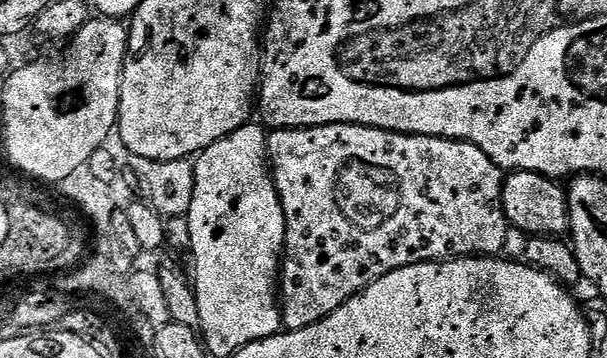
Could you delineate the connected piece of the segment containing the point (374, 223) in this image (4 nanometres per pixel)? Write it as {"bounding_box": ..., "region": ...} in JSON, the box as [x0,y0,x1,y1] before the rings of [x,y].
{"bounding_box":[268,124,512,332],"region":[[[329,124],[328,126],[320,126],[319,128],[279,128],[269,133],[268,160],[272,165],[274,185],[278,188],[278,197],[282,203],[284,218],[286,219],[286,246],[282,253],[282,262],[280,265],[280,307],[282,310],[282,327],[288,332],[304,330],[308,326],[320,322],[325,316],[332,314],[338,309],[341,304],[352,299],[357,292],[362,292],[372,282],[384,278],[384,274],[392,274],[392,270],[400,270],[404,266],[412,266],[413,264],[424,264],[440,260],[456,260],[460,256],[498,256],[501,253],[501,248],[506,244],[506,235],[511,235],[512,232],[510,225],[506,223],[506,215],[504,214],[504,206],[502,205],[503,169],[494,165],[492,158],[488,158],[488,154],[484,154],[484,150],[480,150],[475,144],[469,144],[466,140],[446,140],[442,136],[410,136],[406,132],[389,132],[383,128],[369,128],[363,124]]]}

